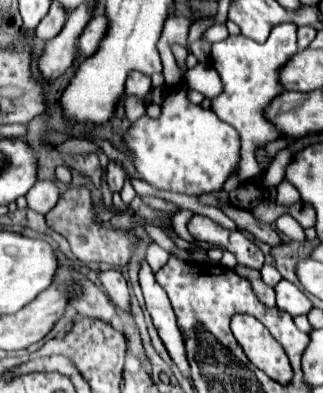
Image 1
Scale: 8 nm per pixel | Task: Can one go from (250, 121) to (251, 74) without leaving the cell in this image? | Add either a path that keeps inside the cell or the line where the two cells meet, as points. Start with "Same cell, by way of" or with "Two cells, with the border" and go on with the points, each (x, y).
Same cell, by way of (244, 95)

